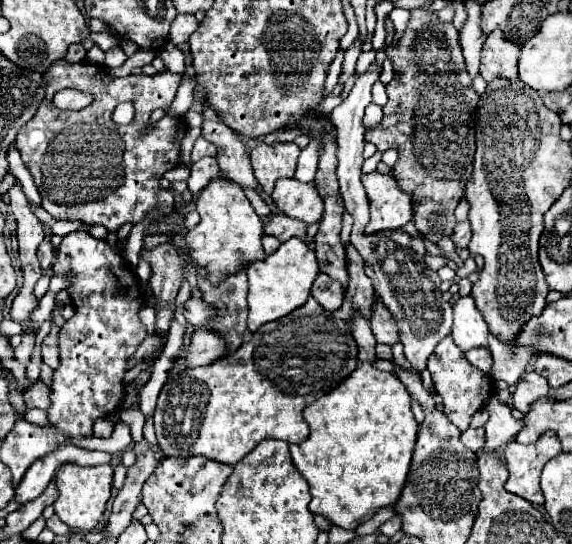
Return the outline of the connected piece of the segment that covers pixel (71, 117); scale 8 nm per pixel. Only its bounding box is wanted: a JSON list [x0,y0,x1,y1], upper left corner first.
[17,59,187,231]

